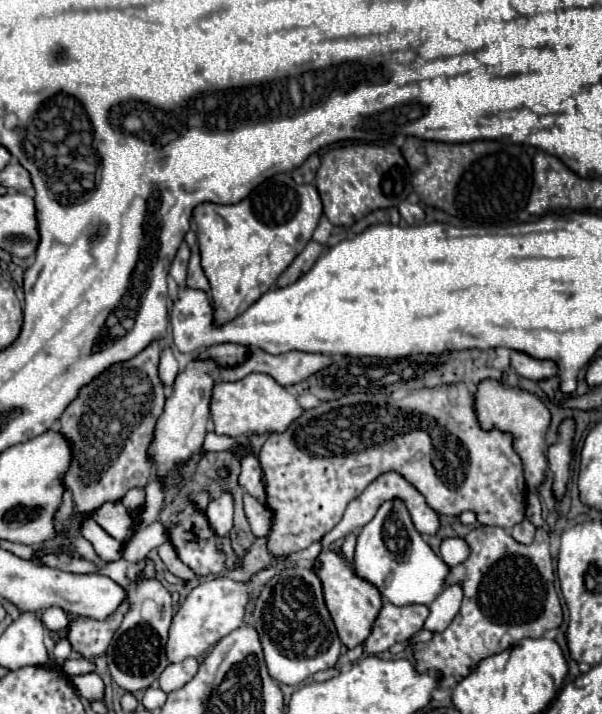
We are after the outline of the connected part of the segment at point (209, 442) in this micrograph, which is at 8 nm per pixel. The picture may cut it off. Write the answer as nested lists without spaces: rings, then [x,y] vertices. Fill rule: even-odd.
[[[208,433],[204,443],[202,443],[202,453],[212,453],[212,451],[226,451],[230,445],[236,445],[238,441],[226,435],[218,435],[218,433]]]

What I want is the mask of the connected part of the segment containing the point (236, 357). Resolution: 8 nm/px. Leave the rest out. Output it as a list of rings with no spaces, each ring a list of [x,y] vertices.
[[[220,343],[220,345],[212,345],[212,347],[204,349],[198,357],[200,359],[210,357],[220,367],[230,367],[230,365],[240,365],[242,361],[246,361],[248,347],[246,345],[238,345],[238,343]]]

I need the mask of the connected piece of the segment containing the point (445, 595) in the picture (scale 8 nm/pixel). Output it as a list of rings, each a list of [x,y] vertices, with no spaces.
[[[452,585],[452,587],[444,589],[436,597],[436,601],[428,607],[430,615],[424,623],[424,629],[430,629],[430,631],[446,629],[446,625],[450,625],[450,621],[458,613],[460,603],[462,603],[462,589],[458,585]]]

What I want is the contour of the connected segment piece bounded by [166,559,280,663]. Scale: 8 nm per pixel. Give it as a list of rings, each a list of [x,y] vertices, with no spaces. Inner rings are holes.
[[[278,559],[274,563],[270,563],[268,567],[260,569],[258,573],[254,573],[248,581],[234,581],[230,577],[218,577],[218,579],[196,585],[186,595],[186,599],[182,601],[180,609],[176,611],[176,615],[172,619],[170,639],[166,645],[168,661],[178,663],[178,661],[184,661],[188,657],[200,657],[210,647],[214,647],[224,635],[228,635],[230,631],[240,627],[244,621],[246,605],[252,599],[256,599],[258,593],[262,591],[262,587],[276,575],[280,575]]]

